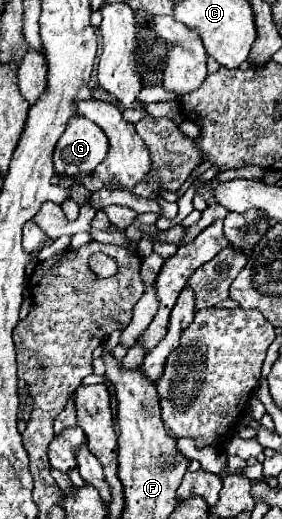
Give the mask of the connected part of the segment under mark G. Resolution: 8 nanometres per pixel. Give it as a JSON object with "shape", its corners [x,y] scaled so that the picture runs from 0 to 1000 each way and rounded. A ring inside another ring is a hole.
{"shape":[[[298,225],[248,229],[227,260],[191,287],[199,333],[326,333],[383,295],[383,268],[340,237]]]}

